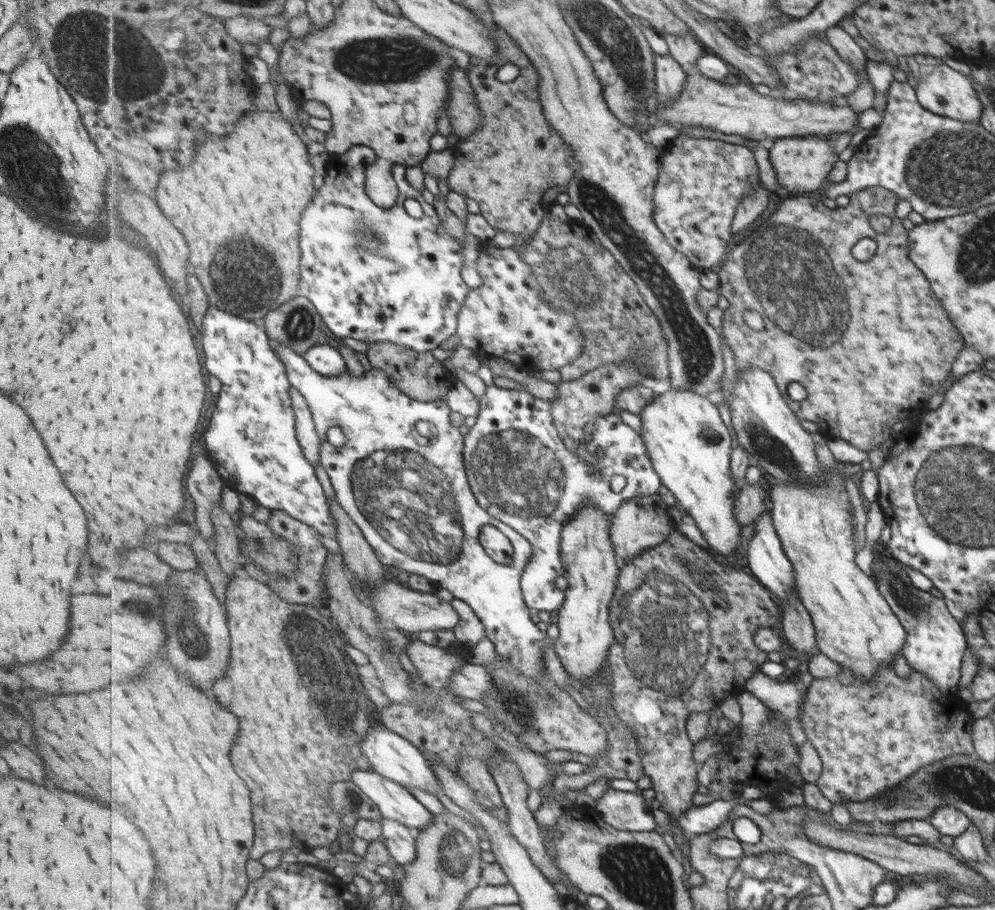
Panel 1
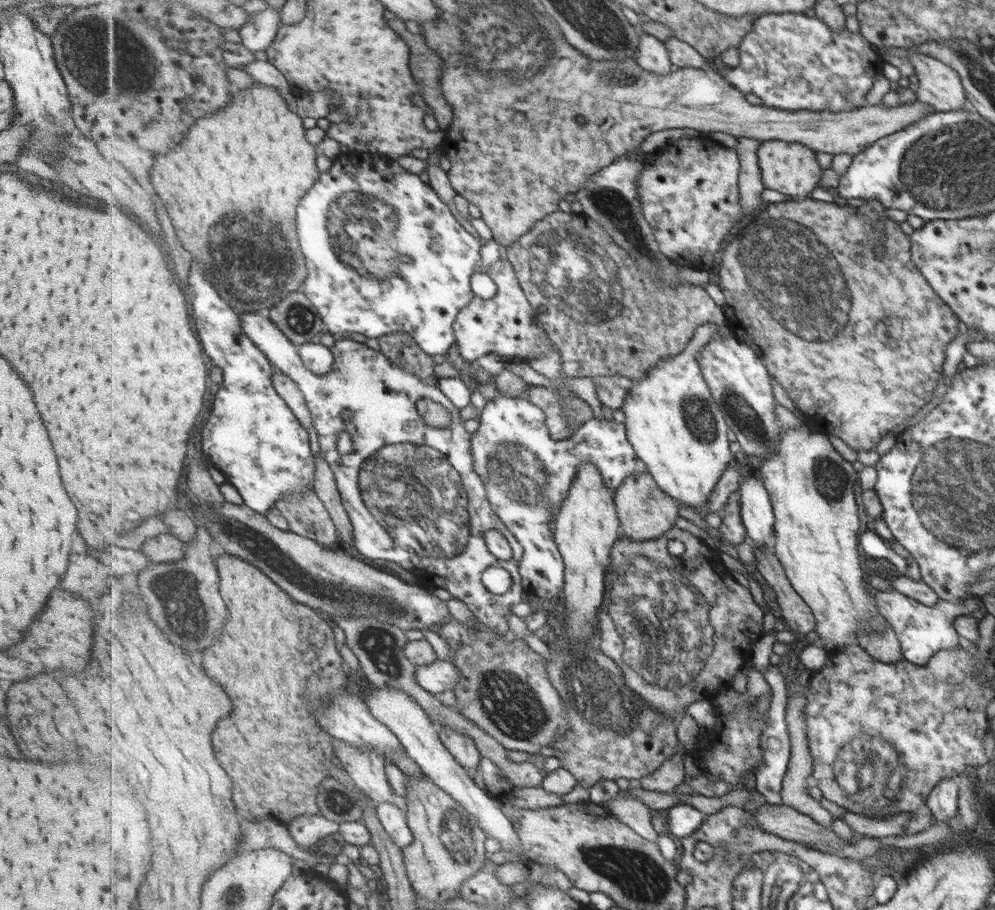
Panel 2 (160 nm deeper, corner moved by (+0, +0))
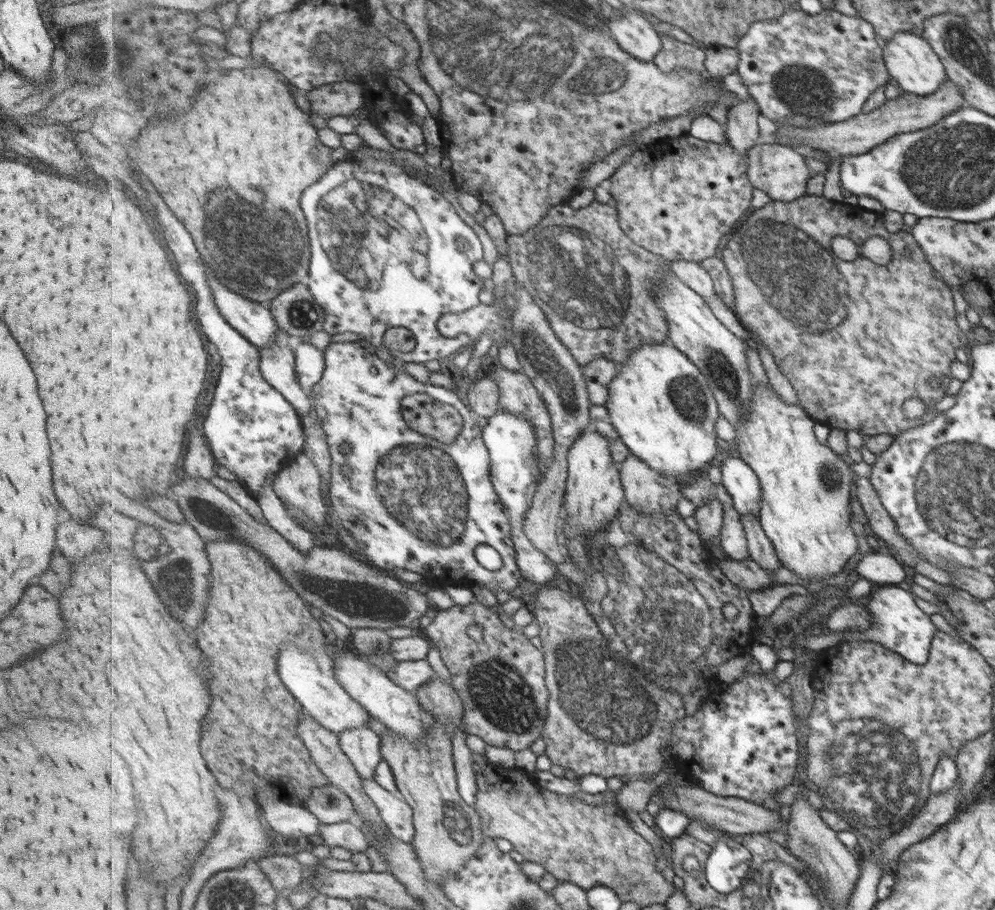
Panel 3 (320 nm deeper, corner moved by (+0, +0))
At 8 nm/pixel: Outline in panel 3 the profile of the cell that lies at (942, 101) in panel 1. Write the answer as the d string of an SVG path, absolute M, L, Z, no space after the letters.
M895 33L883 46L883 58L885 58L887 70L890 71L894 83L904 92L925 96L939 90L947 80L942 61L934 53L930 43L922 36Z

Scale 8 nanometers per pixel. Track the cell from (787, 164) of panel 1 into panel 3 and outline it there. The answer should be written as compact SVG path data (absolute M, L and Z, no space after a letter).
M779 142L755 145L748 150L747 161L751 183L765 192L771 201L789 203L795 201L795 198L803 197L807 179L813 175L813 172L805 166L802 152Z

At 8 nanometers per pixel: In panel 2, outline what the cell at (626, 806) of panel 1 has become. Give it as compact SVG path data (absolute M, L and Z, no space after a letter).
M620 794L610 801L610 805L606 809L607 812L616 816L621 822L628 824L643 838L657 842L659 833L655 832L655 828L651 824L652 816L649 810L651 809L641 799L637 799L635 795L622 798Z

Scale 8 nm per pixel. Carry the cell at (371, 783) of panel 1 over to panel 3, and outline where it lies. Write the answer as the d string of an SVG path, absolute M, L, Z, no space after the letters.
M361 726L341 733L340 743L363 780L375 779L375 770L384 760L381 752L382 736L367 726Z

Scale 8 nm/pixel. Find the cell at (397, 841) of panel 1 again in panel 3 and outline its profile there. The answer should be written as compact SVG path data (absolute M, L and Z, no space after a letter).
M365 779L364 788L380 810L380 815L389 830L397 838L411 843L416 835L414 807L406 802L402 794L395 796L376 779Z

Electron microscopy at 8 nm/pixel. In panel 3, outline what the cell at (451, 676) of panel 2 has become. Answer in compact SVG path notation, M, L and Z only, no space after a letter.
M427 660L399 661L395 668L391 668L389 675L399 687L415 692L419 686L425 686L437 678L433 666Z

